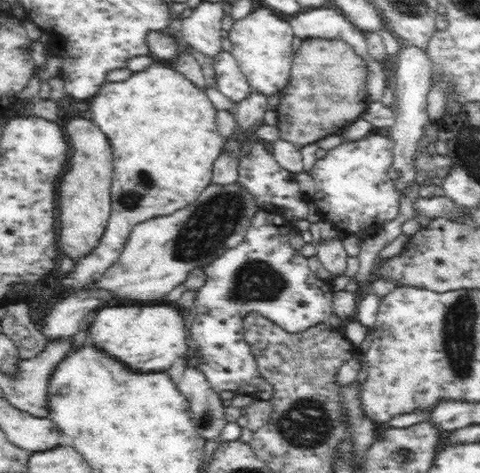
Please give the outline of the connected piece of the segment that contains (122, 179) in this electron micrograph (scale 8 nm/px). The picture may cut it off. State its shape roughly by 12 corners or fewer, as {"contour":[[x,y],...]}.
{"contour":[[157,58],[87,104],[114,146],[98,282],[133,226],[192,204],[227,139],[204,89]]}

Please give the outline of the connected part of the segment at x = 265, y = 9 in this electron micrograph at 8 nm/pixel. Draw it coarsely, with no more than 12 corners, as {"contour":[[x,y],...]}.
{"contour":[[268,6],[225,33],[252,90],[291,77],[295,35]]}

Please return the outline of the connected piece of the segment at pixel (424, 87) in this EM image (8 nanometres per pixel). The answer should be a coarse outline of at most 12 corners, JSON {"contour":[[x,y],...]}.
{"contour":[[396,53],[394,169],[414,180],[416,142],[430,124],[430,55]]}

